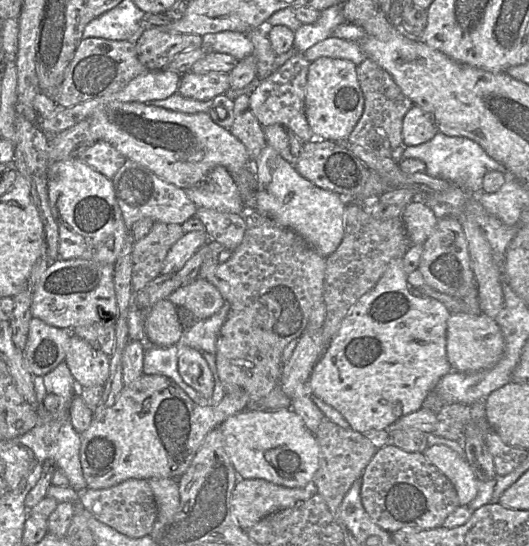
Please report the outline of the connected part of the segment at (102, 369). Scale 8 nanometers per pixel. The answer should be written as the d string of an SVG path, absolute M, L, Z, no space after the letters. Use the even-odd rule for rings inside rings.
M72 334L64 360L78 386L104 386L109 375L109 357Z

